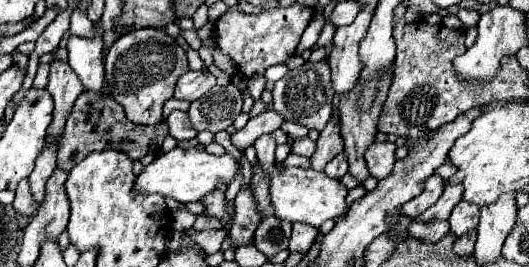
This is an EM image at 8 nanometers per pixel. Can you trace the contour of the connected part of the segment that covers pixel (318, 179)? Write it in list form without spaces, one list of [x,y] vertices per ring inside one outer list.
[[[272,133],[260,135],[254,141],[254,149],[258,153],[258,161],[262,169],[270,175],[270,197],[274,205],[274,215],[278,219],[284,219],[290,223],[300,221],[300,223],[320,227],[326,219],[336,219],[348,211],[348,203],[346,203],[348,189],[338,179],[332,179],[324,171],[314,171],[314,169],[296,169],[296,167],[278,169],[274,159],[276,139]]]

